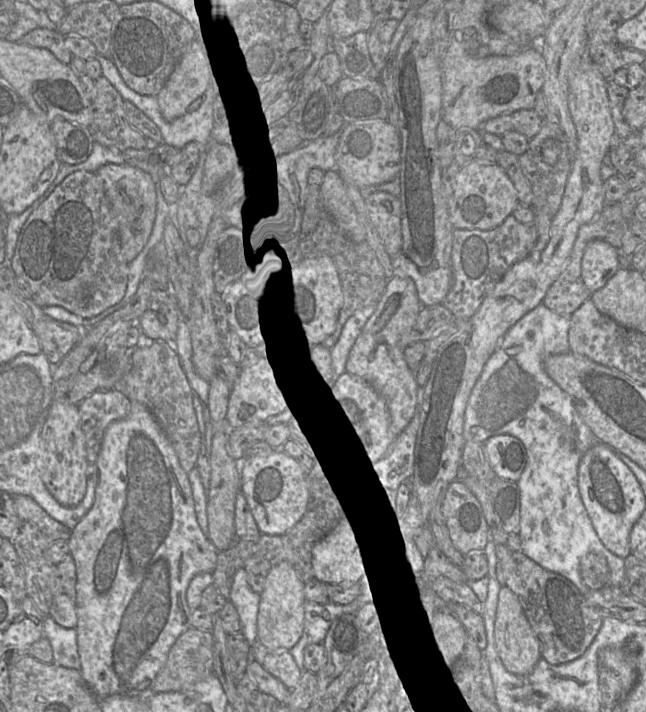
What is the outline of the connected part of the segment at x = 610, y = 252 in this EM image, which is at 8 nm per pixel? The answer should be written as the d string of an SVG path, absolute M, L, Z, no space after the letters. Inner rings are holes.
M603 240L588 244L581 262L581 275L586 288L594 293L605 286L621 268L619 249Z

